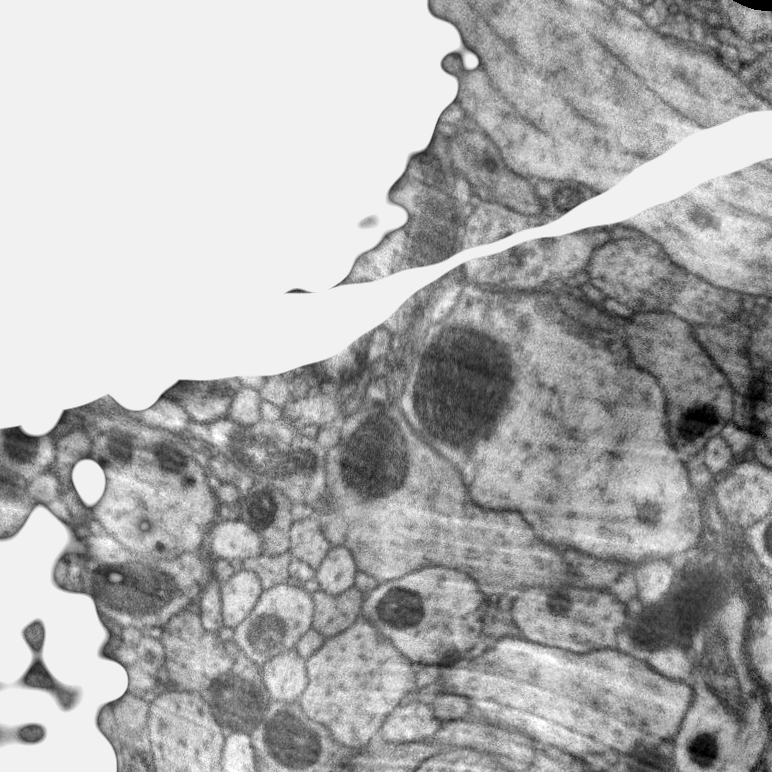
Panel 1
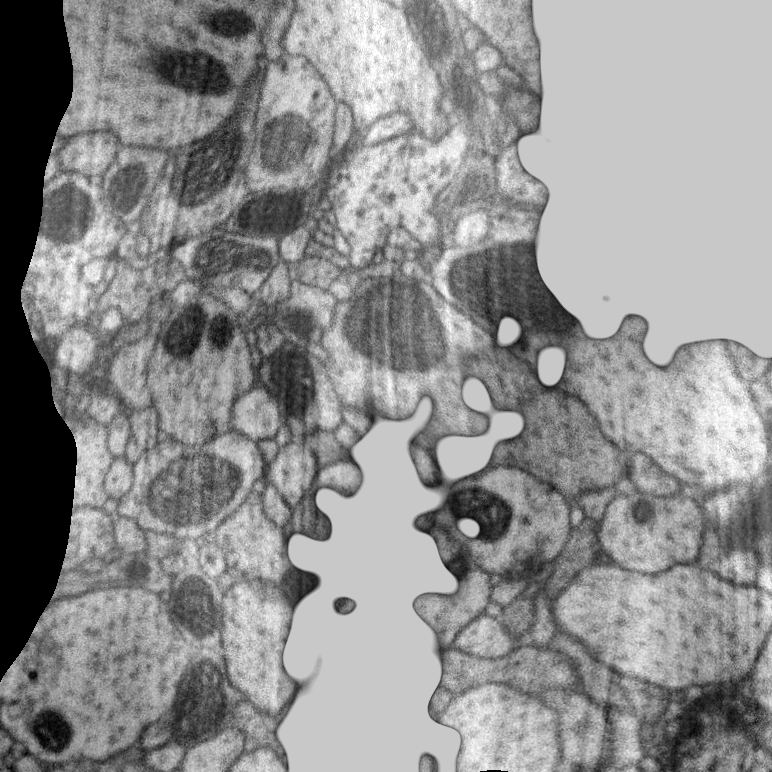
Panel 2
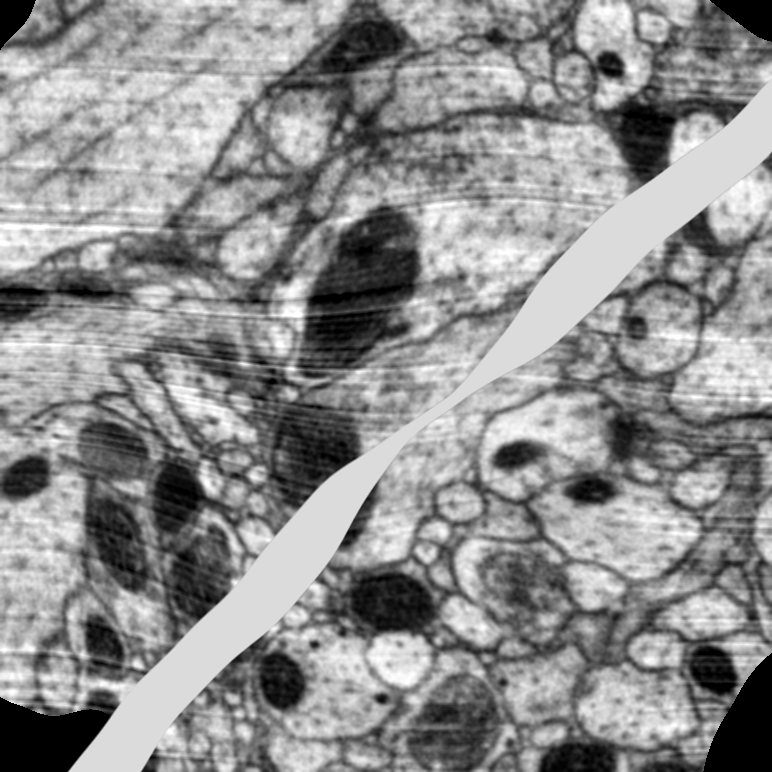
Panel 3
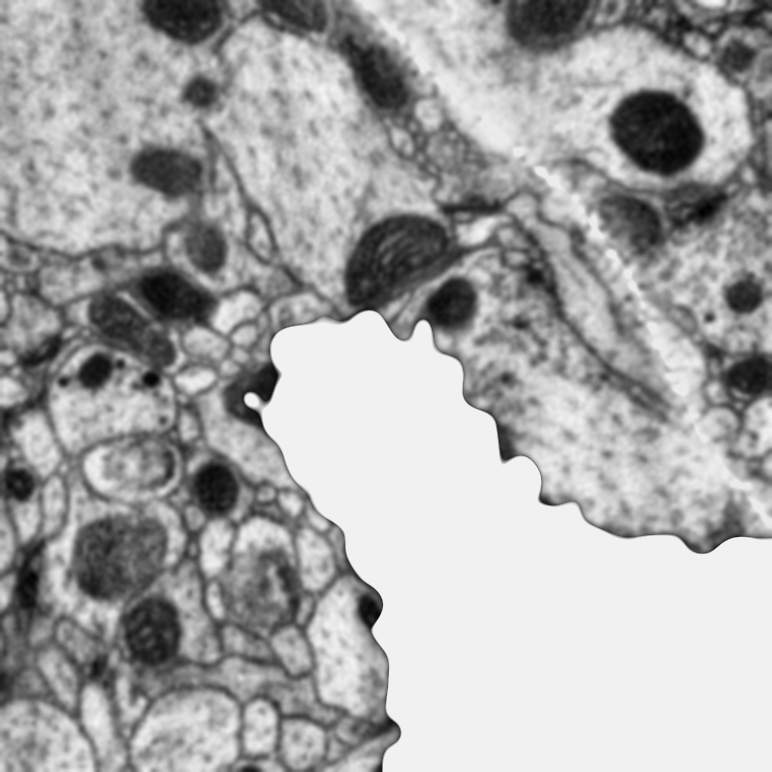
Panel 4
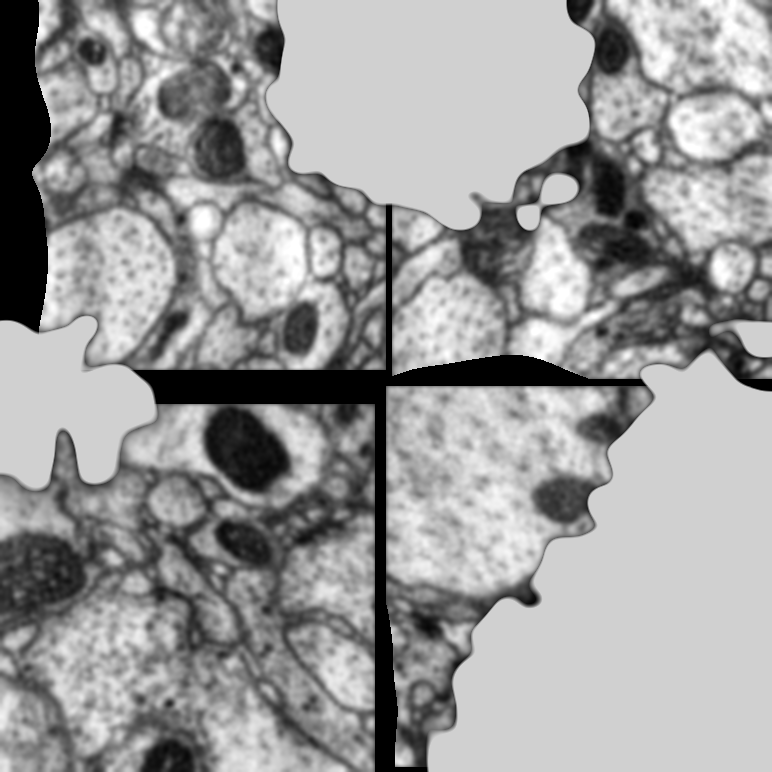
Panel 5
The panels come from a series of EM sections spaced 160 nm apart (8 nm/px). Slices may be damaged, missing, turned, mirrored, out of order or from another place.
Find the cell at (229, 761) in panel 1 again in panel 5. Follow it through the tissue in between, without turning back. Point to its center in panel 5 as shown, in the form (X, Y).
(325, 248)

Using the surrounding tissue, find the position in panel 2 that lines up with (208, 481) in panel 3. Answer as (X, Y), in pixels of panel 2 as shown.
(300, 238)

